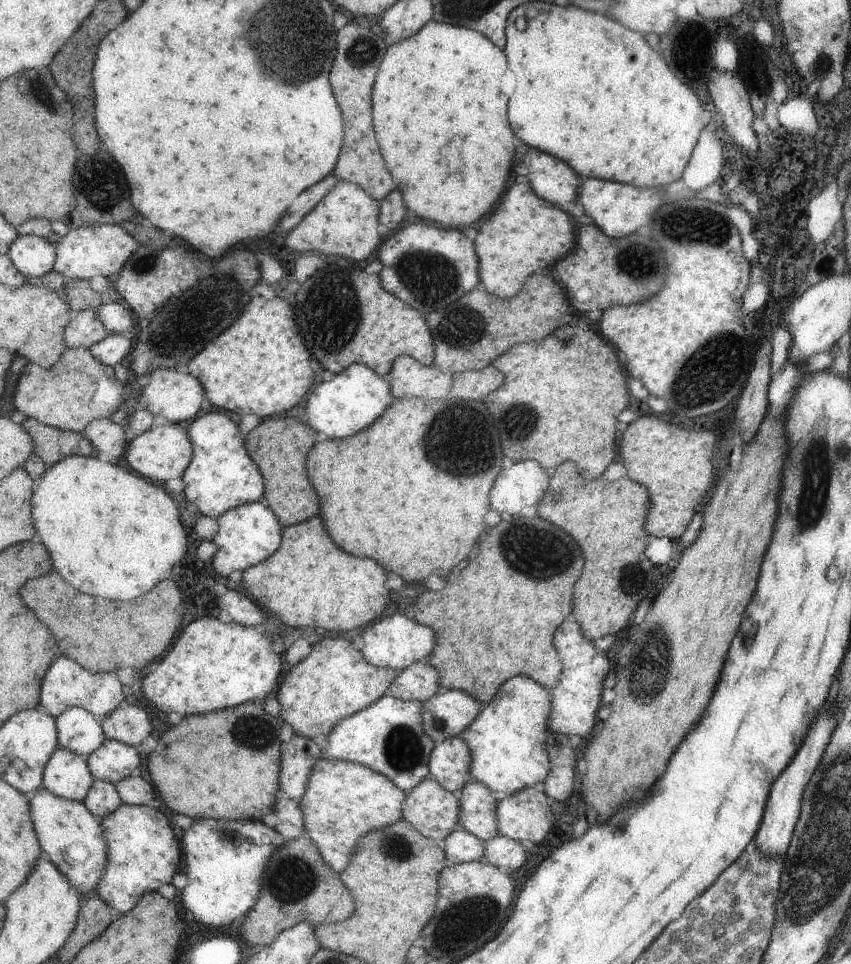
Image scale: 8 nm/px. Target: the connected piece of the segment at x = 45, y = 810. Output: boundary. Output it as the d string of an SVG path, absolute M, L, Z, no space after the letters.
M43 788L30 800L32 817L44 850L82 897L93 895L110 861L108 840L101 826L104 817L93 814L81 801L66 799Z

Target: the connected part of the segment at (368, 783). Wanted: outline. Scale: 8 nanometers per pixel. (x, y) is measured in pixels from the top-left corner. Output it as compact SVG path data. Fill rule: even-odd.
M320 758L314 766L309 779L307 792L301 799L305 813L306 834L310 836L320 848L324 859L337 871L342 873L352 861L356 848L361 839L371 831L388 827L403 816L402 808L406 792L397 788L388 776L375 772L372 768L353 761L341 759Z

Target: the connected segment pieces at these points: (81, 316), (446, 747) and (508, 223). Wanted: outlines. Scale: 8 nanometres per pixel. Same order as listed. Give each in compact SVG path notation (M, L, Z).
M87 308L75 313L75 317L68 324L65 334L65 340L69 347L89 349L94 344L105 340L110 332L98 317L97 309Z
M461 736L436 743L428 758L428 774L452 793L470 780L471 750Z
M529 183L513 184L503 196L495 212L481 222L477 228L477 235L472 243L475 245L476 257L479 261L479 286L496 297L508 299L515 296L527 282L529 274L537 268L545 270L545 266L553 264L555 260L563 258L573 248L573 224L569 216L557 210L549 201L533 194Z

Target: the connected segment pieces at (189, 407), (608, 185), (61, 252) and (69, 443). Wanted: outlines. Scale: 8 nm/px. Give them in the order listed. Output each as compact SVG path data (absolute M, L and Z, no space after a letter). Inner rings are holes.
M159 369L151 374L149 384L144 387L142 394L147 399L147 409L153 414L160 414L171 423L178 423L195 420L206 398L206 388L186 369Z
M584 179L577 191L576 199L579 206L587 216L591 217L593 224L601 229L608 237L620 239L625 234L633 233L639 226L647 226L655 214L655 210L663 204L661 202L663 188L635 188L633 185L616 183L601 179Z
M121 224L91 225L72 229L69 234L61 236L56 244L57 260L54 270L67 279L88 279L101 275L113 280L119 276L125 263L140 245L140 241L131 236Z
M27 418L23 424L35 439L35 454L49 466L73 455L97 455L96 446L83 433L52 427L32 418Z

